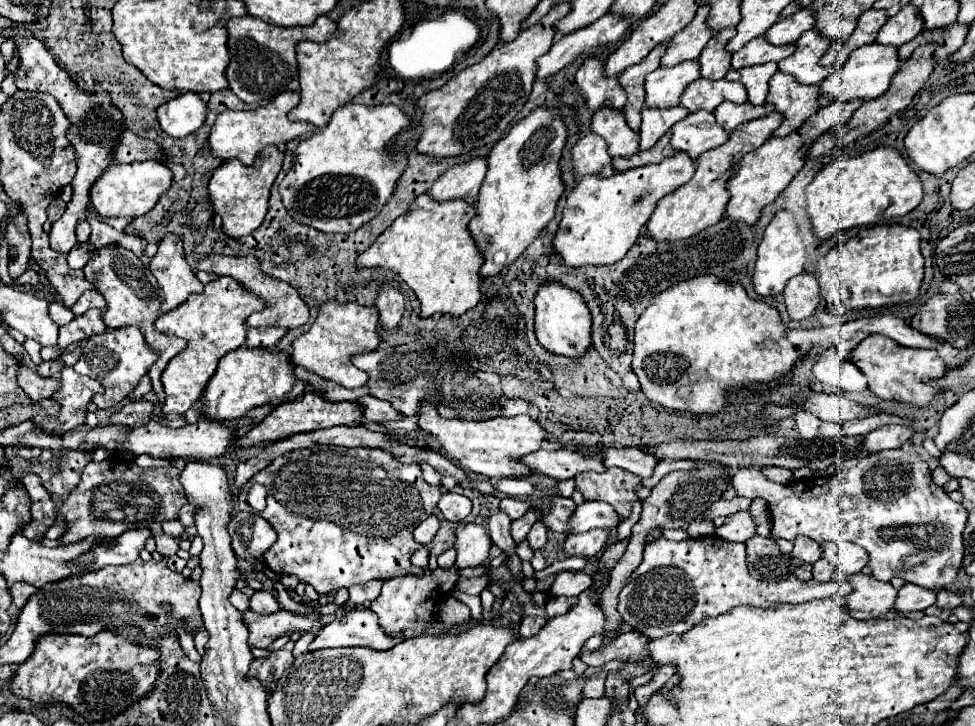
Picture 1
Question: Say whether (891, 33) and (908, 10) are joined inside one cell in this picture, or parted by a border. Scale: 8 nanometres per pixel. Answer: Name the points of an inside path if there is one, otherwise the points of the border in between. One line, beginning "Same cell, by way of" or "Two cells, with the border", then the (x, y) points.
Same cell, by way of (898, 39), (908, 28)

